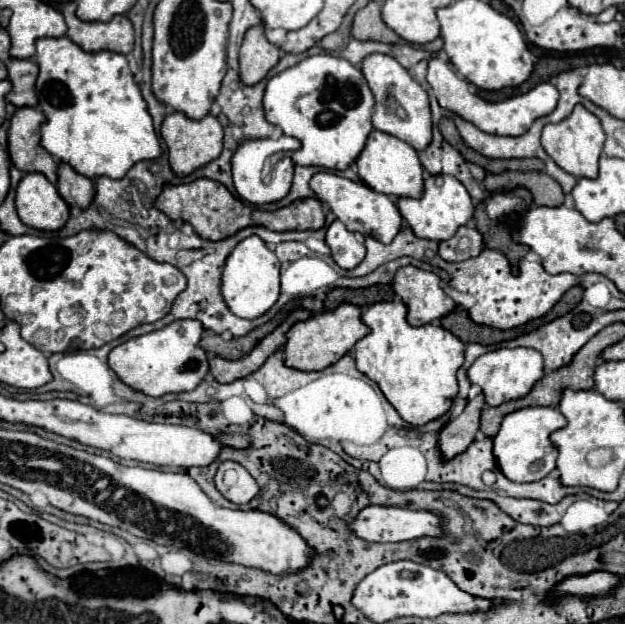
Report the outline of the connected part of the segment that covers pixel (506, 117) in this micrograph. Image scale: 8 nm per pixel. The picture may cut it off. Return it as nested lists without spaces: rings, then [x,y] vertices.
[[[432,58],[428,62],[428,84],[432,86],[432,92],[438,98],[442,108],[456,112],[464,120],[470,120],[474,126],[482,128],[484,132],[498,134],[498,136],[520,136],[522,132],[526,132],[526,128],[530,128],[530,124],[538,116],[550,114],[558,104],[558,90],[550,82],[542,82],[542,84],[534,86],[532,90],[528,90],[526,94],[520,94],[520,96],[514,96],[514,98],[508,98],[502,102],[486,102],[478,94],[472,94],[470,84],[462,76],[458,76],[450,68],[450,64],[442,58]]]

